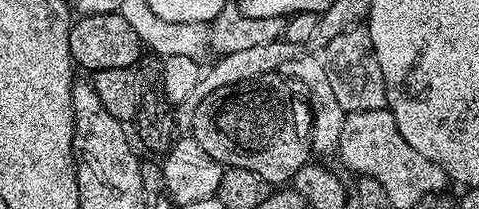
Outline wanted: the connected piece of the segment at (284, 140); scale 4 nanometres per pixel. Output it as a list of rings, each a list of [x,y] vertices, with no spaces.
[[[266,76],[219,88],[202,100],[199,108],[195,108],[191,136],[197,141],[199,148],[203,148],[203,152],[221,163],[222,167],[247,168],[263,176],[263,180],[270,184],[288,183],[297,175],[297,170],[310,161],[313,128],[310,103],[300,93],[293,94],[292,89],[294,90],[294,87],[280,76]]]

